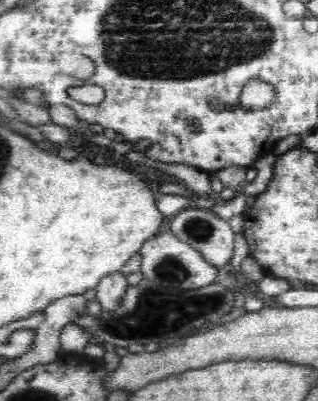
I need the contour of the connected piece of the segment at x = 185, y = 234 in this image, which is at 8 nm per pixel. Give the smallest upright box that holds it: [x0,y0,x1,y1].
[171,208,234,269]

